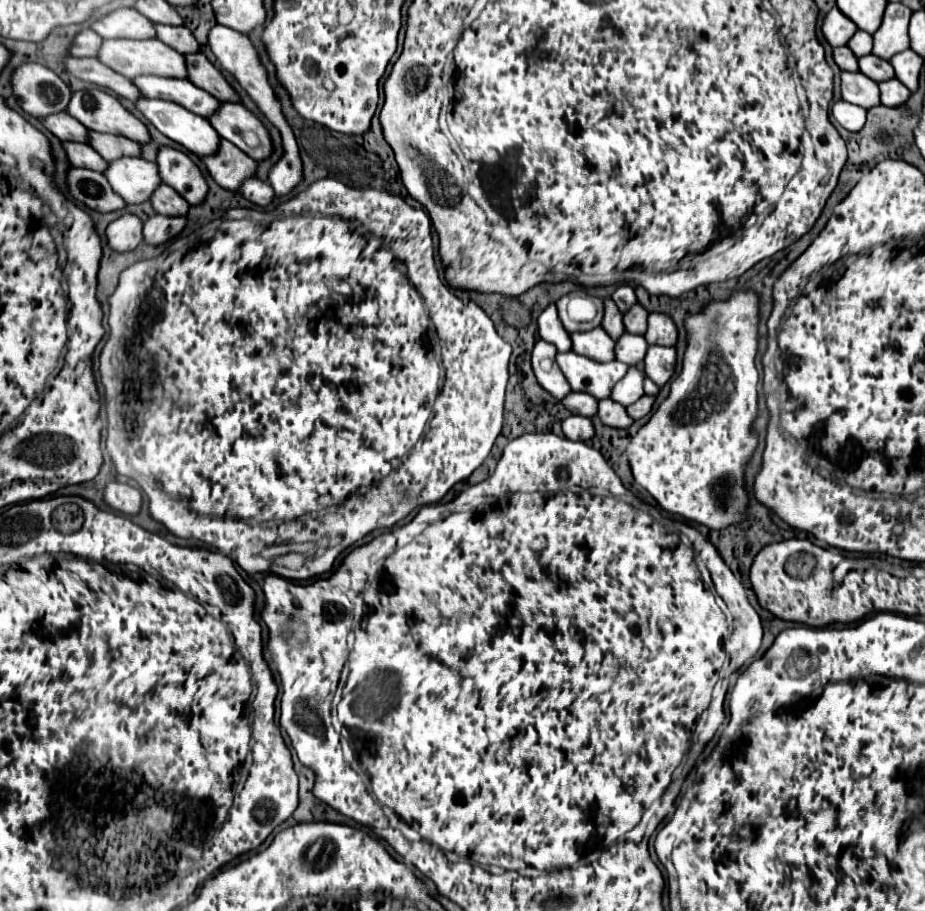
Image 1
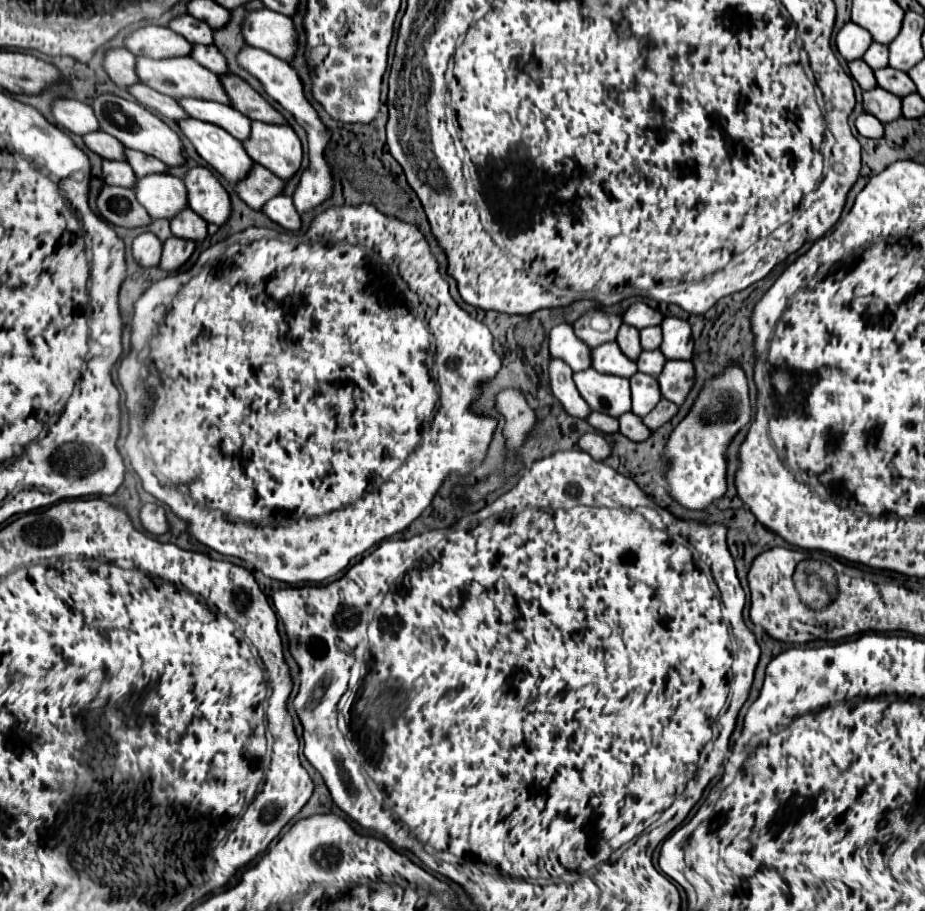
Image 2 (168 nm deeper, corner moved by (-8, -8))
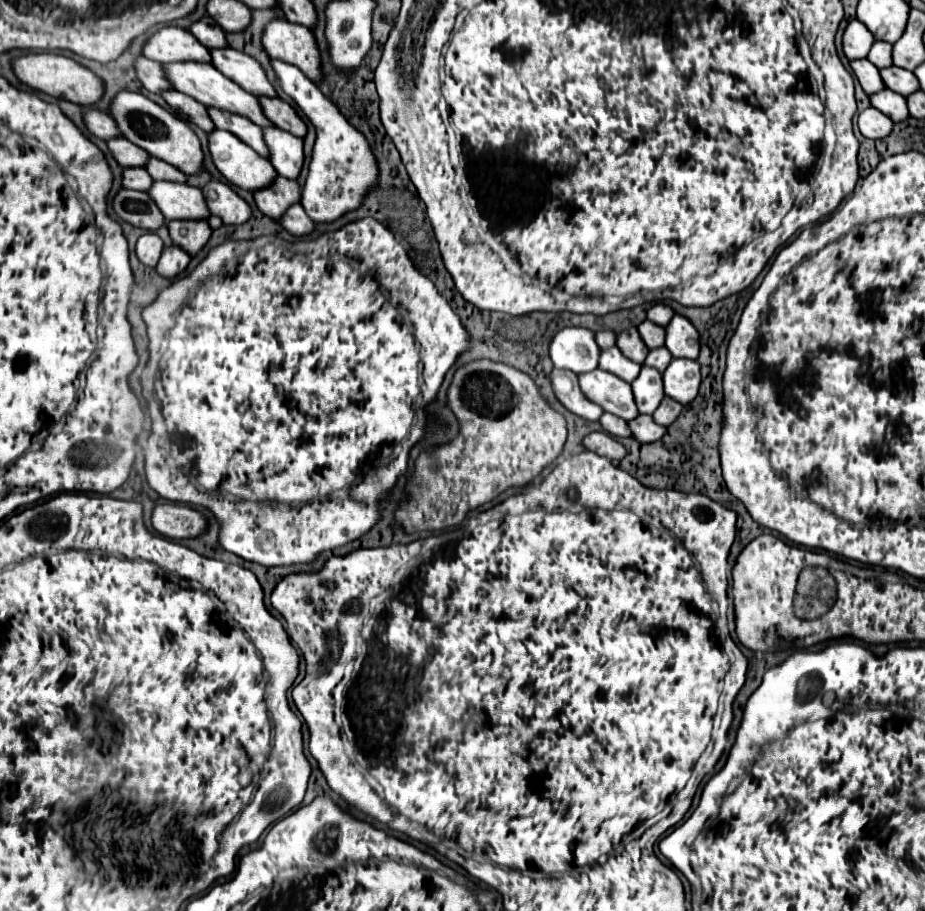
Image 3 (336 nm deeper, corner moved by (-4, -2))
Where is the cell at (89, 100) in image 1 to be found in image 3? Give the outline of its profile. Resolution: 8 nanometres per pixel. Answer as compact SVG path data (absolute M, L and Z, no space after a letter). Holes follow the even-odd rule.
M122 91L114 99L114 103L110 107L110 115L114 117L114 121L122 129L124 137L128 141L132 141L134 145L146 149L152 157L174 165L176 169L180 169L186 175L198 175L202 171L204 153L202 153L200 139L192 131L192 127L186 121L182 121L176 113L160 107L158 103L144 97L142 93Z

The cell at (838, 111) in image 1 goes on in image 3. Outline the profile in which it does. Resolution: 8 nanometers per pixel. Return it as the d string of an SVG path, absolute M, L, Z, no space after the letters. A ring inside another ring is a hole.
M868 107L858 115L858 127L864 137L876 141L880 137L888 137L888 133L894 127L894 121L886 115L882 115L878 109Z

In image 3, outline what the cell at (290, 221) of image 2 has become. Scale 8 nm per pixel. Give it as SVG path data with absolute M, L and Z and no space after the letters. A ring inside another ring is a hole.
M300 203L292 205L292 207L286 211L286 215L280 219L280 223L282 223L282 227L284 227L290 235L294 235L294 237L310 235L310 233L314 231L314 227L316 227L314 221L306 215L306 211L302 209Z

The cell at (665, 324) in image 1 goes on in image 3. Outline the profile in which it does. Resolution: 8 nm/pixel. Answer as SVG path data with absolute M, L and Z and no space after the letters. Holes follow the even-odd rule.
M676 315L666 327L666 349L672 353L672 357L684 357L684 359L698 357L700 337L694 325L686 321L686 317Z

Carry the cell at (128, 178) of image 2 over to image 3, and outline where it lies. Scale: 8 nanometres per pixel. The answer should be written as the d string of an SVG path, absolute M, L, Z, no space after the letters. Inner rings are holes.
M130 167L124 169L124 187L126 189L136 189L136 191L150 191L150 185L154 179L148 175L144 167Z

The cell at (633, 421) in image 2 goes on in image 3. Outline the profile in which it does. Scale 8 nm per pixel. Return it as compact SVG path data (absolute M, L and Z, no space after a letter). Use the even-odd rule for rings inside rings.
M638 415L638 417L632 419L628 425L630 425L634 437L636 437L640 443L654 443L654 441L662 439L664 433L666 433L666 427L654 423L652 415Z

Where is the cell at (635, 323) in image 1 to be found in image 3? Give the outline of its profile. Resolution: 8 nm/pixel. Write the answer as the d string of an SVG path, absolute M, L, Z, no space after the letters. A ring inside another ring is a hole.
M644 321L642 325L638 325L638 331L640 331L640 337L648 349L656 349L656 347L664 345L664 337L666 337L664 327L660 327L652 321Z

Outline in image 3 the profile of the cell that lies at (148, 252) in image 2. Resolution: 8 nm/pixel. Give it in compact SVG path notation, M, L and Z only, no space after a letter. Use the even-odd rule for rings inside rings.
M144 233L138 243L136 243L136 255L140 259L140 263L148 265L148 267L156 267L160 255L162 255L162 239L156 233Z

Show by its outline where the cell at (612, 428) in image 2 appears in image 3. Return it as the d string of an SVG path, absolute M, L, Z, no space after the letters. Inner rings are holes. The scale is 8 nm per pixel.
M604 413L604 415L600 417L600 425L604 427L604 431L608 431L608 433L614 435L614 437L632 437L628 423L626 423L624 419L612 415L612 413Z

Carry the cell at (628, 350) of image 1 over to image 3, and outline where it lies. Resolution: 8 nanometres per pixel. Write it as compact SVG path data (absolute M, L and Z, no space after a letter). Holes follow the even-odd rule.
M660 347L660 349L654 349L654 351L650 351L650 353L648 353L648 357L646 357L646 363L644 363L644 365L656 367L660 373L664 373L664 371L666 371L666 367L670 365L670 361L672 361L670 351L668 351L666 347Z

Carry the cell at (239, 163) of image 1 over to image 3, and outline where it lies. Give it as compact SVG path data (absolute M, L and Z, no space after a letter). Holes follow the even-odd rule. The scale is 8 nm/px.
M278 177L270 187L260 189L254 193L256 205L258 209L272 217L272 219L282 219L282 213L286 213L286 209L294 203L300 203L302 199L302 189L296 181L286 179L286 177Z

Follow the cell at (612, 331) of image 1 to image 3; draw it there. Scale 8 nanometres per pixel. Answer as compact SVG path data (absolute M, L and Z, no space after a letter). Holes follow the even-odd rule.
M630 327L630 329L626 329L624 333L620 333L616 345L618 345L618 349L620 349L628 359L632 359L632 361L638 363L638 365L644 363L646 353L650 351L650 349L642 343L640 333L638 333L636 327Z

